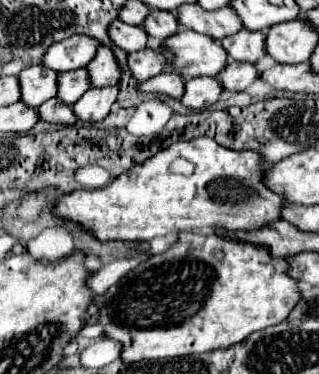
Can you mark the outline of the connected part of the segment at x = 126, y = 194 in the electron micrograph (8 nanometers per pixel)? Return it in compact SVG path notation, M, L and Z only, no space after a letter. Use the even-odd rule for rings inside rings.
M194 138L188 142L174 142L166 150L160 150L152 158L148 158L142 164L132 166L130 170L122 172L118 178L112 180L112 184L96 190L74 190L72 194L64 194L56 200L52 214L60 220L70 220L78 226L82 226L90 236L98 238L100 242L108 240L152 240L154 236L166 236L166 234L178 234L182 230L202 230L202 228L226 228L230 232L236 230L256 230L272 220L280 218L280 208L284 202L280 202L280 196L274 192L268 192L262 184L262 170L260 170L260 156L256 152L232 152L220 144L216 144L212 138ZM176 158L186 158L188 162L194 162L194 172L190 176L180 176L170 170L172 162Z

